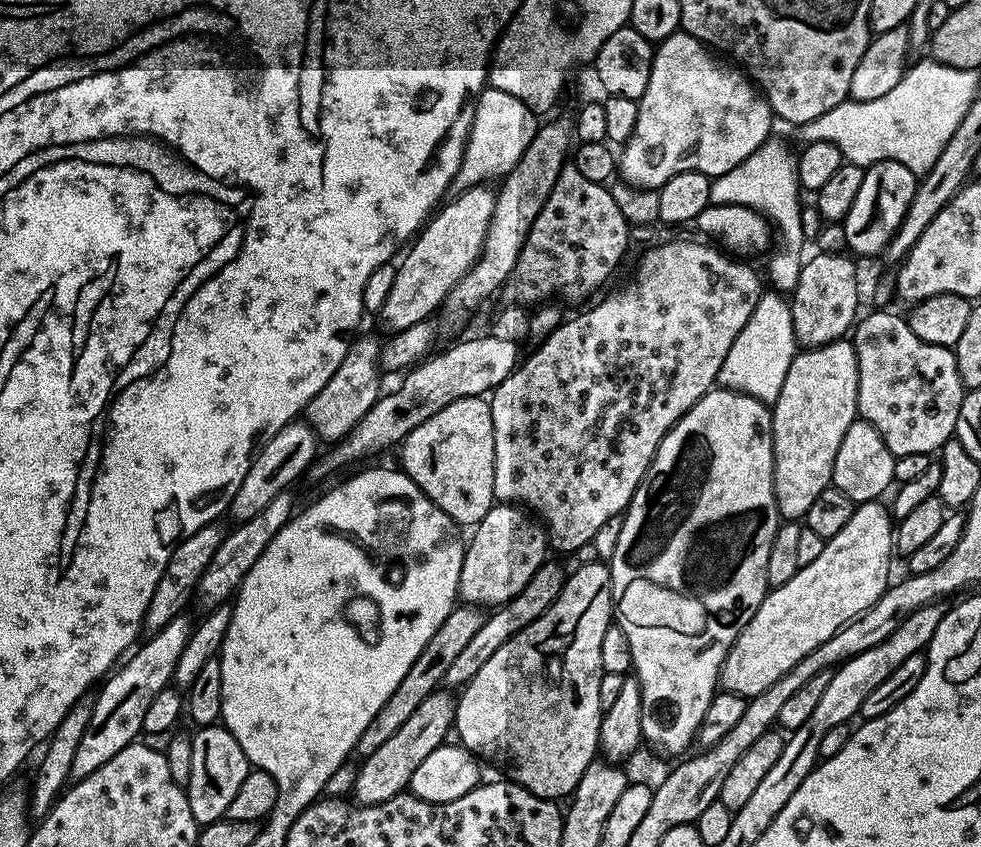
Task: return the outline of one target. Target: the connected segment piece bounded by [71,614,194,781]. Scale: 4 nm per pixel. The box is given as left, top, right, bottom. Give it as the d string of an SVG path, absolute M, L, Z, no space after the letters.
M184 614L176 616L166 626L162 626L160 632L151 633L147 637L148 641L144 645L141 643L103 681L99 689L100 697L95 697L92 706L90 726L86 734L82 734L82 742L78 742L78 750L74 750L71 775L73 781L83 780L85 776L94 774L98 766L106 766L106 762L110 762L110 758L114 758L118 750L133 743L141 735L142 718L146 718L150 701L158 695L158 690L173 683L174 666L178 666L178 658L182 658L182 650L186 650L194 627L193 621L188 621L186 617Z

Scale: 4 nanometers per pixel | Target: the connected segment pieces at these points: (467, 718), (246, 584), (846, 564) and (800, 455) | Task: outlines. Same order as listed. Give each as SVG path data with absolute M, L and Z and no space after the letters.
M584 562L576 573L569 575L565 579L564 585L560 587L560 593L554 603L539 616L526 630L518 630L506 646L501 646L494 655L489 658L470 678L470 682L459 689L456 701L456 723L454 727L458 730L458 738L465 748L469 748L481 761L489 760L492 764L497 764L500 768L505 768L507 779L513 784L521 784L530 794L538 794L547 800L559 801L563 798L571 797L573 790L578 786L582 774L586 774L586 766L590 766L592 761L597 759L600 746L600 718L602 709L598 702L598 686L604 677L604 667L602 666L602 638L606 635L606 630L614 622L614 609L612 607L612 570L604 562Z
M399 467L368 468L365 472L356 472L349 480L333 486L324 492L309 508L301 507L292 519L274 534L274 542L262 550L258 562L250 566L250 574L241 582L232 604L230 626L226 638L220 647L218 657L222 666L222 710L220 720L223 727L242 746L249 765L253 769L270 774L274 782L280 785L280 810L292 812L292 808L305 808L321 799L324 787L339 767L347 765L356 750L362 730L374 722L374 714L386 706L386 698L398 690L398 682L406 678L406 670L414 666L414 658L422 654L426 642L434 638L438 626L446 622L453 608L457 607L460 594L460 575L464 561L465 541L460 540L461 529L458 525L430 502L422 490Z
M871 500L865 504L857 504L854 514L850 514L850 522L838 530L829 540L825 540L822 554L810 566L800 568L790 582L772 588L768 597L758 606L758 614L750 618L750 622L738 634L734 646L726 654L724 665L720 667L719 687L726 692L733 692L745 698L762 694L766 686L774 686L786 670L794 667L794 662L802 662L810 650L822 646L826 638L834 638L842 626L846 626L856 616L862 615L889 586L888 571L892 568L894 557L894 517L887 507L883 508L880 500Z
M841 338L833 344L823 344L817 348L804 348L797 351L790 362L790 370L786 370L786 382L782 382L782 394L778 394L776 403L771 405L772 410L772 441L774 442L774 498L778 502L778 510L784 520L803 521L808 515L810 506L822 494L822 490L829 488L834 474L834 457L838 454L838 446L842 446L842 437L846 430L858 419L858 358L851 339Z

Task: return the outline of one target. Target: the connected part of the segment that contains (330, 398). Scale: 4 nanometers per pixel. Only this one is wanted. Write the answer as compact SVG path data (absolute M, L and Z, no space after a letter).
M357 335L352 345L348 348L346 358L338 370L334 370L334 378L314 394L314 398L306 409L306 422L316 432L321 441L339 442L366 418L366 410L374 406L374 402L380 399L382 387L380 388L380 367L381 341L376 341L372 336Z

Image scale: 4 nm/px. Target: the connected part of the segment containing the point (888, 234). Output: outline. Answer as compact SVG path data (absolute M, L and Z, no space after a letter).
M886 160L865 167L862 186L854 202L850 202L850 210L842 221L846 230L847 251L857 257L879 257L890 238L896 236L898 226L902 226L902 218L906 218L906 210L910 210L917 183L918 177L902 166L902 162Z

